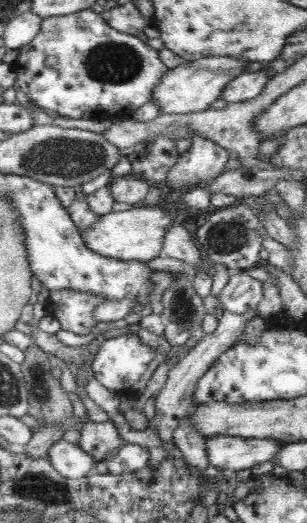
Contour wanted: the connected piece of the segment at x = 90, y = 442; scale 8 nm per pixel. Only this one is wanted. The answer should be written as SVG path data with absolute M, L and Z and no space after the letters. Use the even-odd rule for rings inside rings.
M88 421L80 432L79 446L95 461L102 461L110 451L126 445L123 436L112 421L93 423Z

